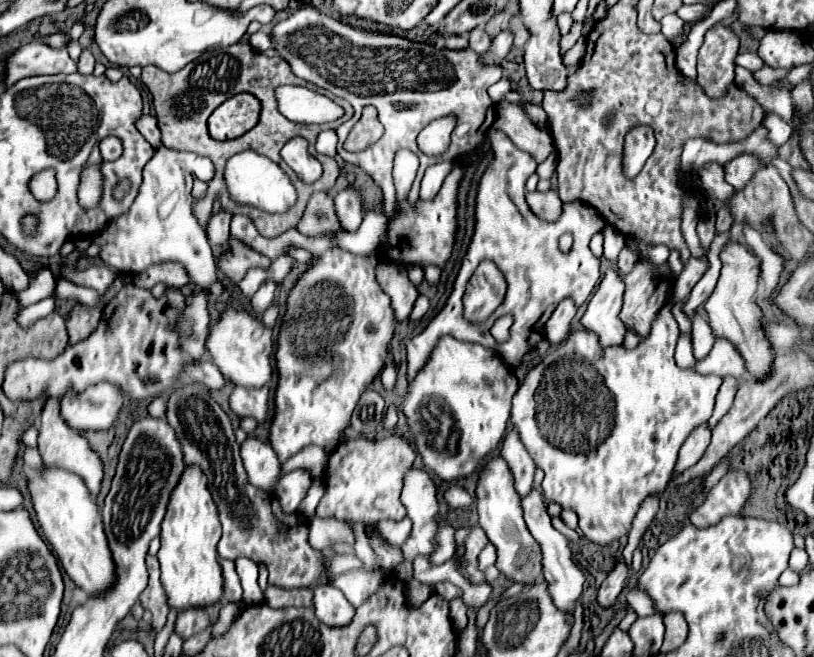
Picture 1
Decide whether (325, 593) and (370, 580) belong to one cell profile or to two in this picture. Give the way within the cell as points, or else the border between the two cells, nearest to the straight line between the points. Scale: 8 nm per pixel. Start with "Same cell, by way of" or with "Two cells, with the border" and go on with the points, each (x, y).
Two cells, with the border (328, 581), (330, 585), (333, 585), (336, 589), (339, 589), (344, 594), (344, 597), (355, 608)

